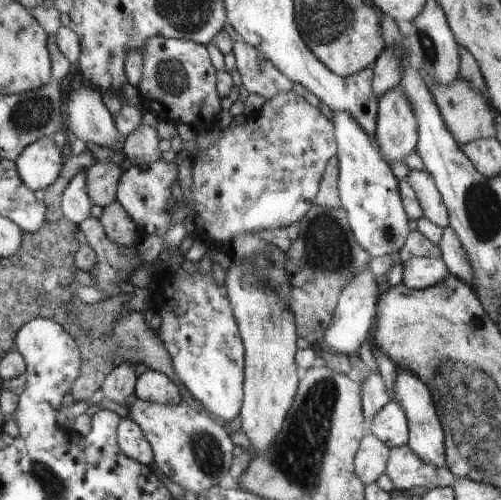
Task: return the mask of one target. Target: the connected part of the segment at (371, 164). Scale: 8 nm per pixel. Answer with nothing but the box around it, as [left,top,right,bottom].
[333,111,409,257]

